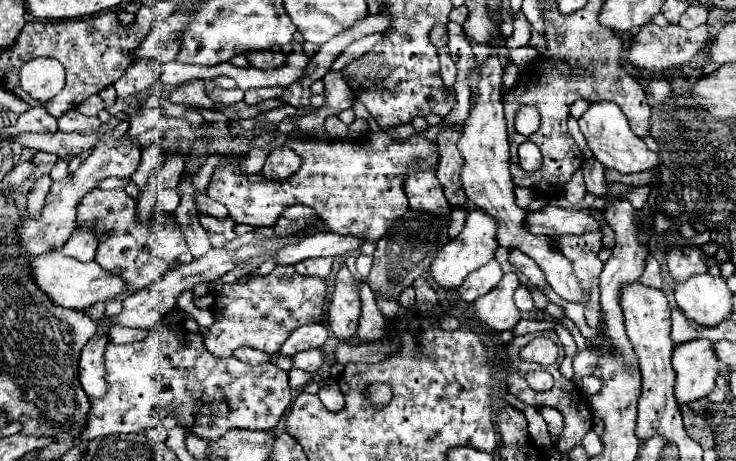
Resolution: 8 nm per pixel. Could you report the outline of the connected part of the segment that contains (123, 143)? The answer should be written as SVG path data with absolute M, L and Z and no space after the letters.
M110 131L102 135L104 139L96 145L96 149L80 163L80 167L72 173L70 179L64 181L52 181L50 191L46 195L46 203L42 207L42 213L38 217L26 215L24 221L20 221L20 249L8 249L8 257L16 257L16 253L32 253L32 257L38 257L42 253L48 253L52 249L60 249L72 231L78 227L76 223L76 205L82 201L86 193L98 187L98 181L106 177L130 177L138 165L140 165L140 149L132 139L126 135L120 139L114 139Z

